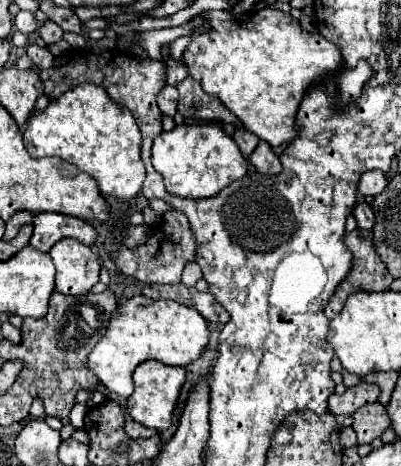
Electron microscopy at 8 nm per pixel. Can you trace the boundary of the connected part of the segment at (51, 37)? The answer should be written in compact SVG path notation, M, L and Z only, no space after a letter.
M48 20L40 30L38 30L38 34L40 34L40 38L46 42L46 46L50 46L50 44L56 44L58 40L62 40L62 28L58 26L58 24L54 24L52 20Z

